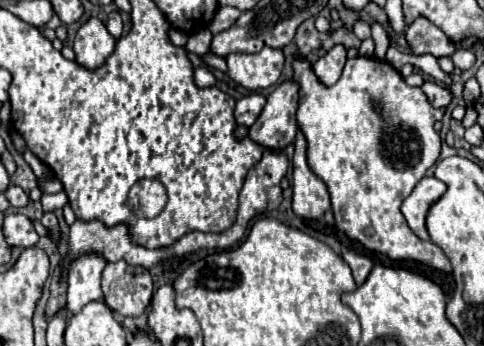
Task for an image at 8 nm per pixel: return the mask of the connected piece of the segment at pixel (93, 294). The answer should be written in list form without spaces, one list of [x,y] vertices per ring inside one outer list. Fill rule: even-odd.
[[[88,256],[88,260],[80,260],[80,264],[72,264],[72,272],[68,274],[68,290],[66,290],[66,310],[70,314],[80,312],[92,300],[102,300],[100,276],[104,266],[106,266],[104,260],[96,260],[96,256]]]

